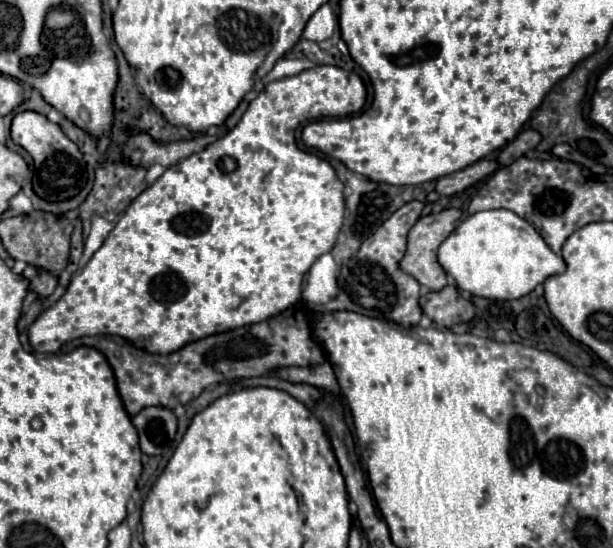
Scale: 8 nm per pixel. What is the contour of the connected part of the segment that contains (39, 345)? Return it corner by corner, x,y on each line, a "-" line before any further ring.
314,66
314,68
302,70
294,76
270,82
260,92
260,96
250,102
250,106
244,112
244,116
240,118
240,122
226,136
208,144
202,152
192,154
192,156
180,160
178,164
166,168
166,172
126,208
126,212
116,222
114,230
106,236
104,244
94,252
94,256
80,270
80,274
70,280
70,286
60,296
60,300
54,306
50,306
48,310
44,310
34,320
34,324
28,328
30,346
40,354
48,354
48,352
58,352
64,342
74,340
74,338
98,336
98,334
116,334
116,336
126,338
136,348
142,348
146,352
170,354
170,352
180,350
184,344
190,344
190,342
200,340
204,336
210,336
216,332
226,332
232,328
240,328
244,324
254,324
254,322
266,320
270,316
276,316
294,304
300,304
304,274
308,272
308,268
314,264
314,260
318,256
332,250
336,236
342,228
342,220
344,220
344,194
342,194
342,190
344,190
344,184
338,180
334,168
328,162
322,162
318,156
302,152
296,146
294,130
298,128
298,124
308,122
308,120
338,118
338,116
356,114
362,110
364,100
366,100
366,90
364,90
360,76
356,76
354,72
346,72
338,66

